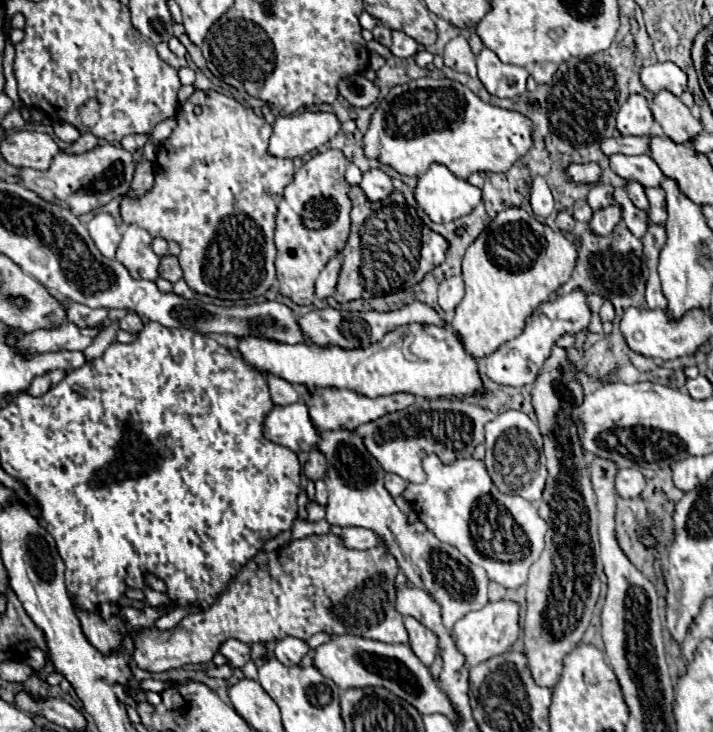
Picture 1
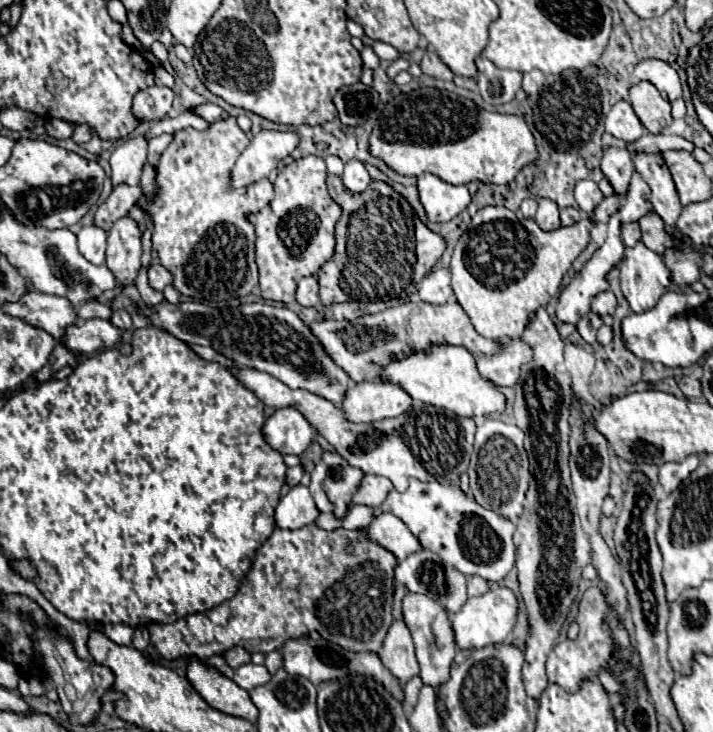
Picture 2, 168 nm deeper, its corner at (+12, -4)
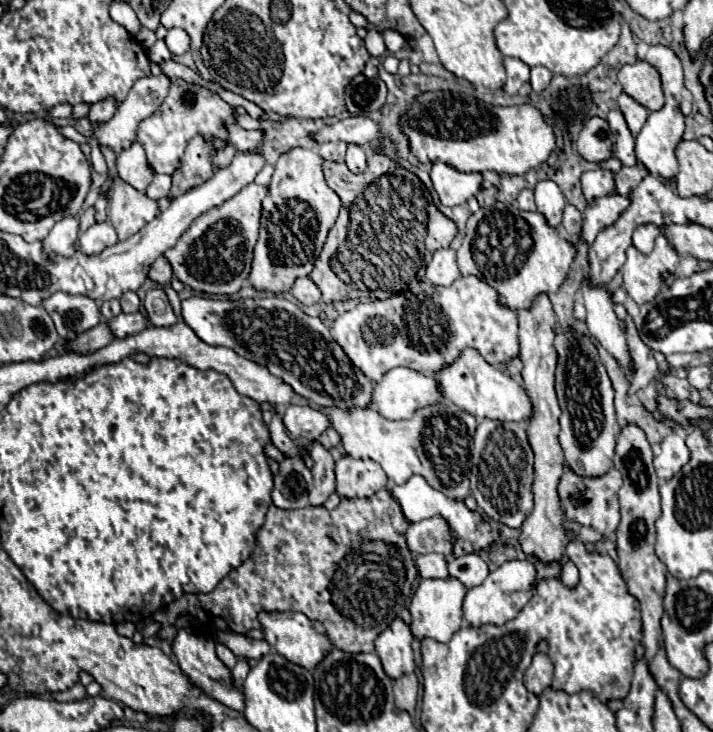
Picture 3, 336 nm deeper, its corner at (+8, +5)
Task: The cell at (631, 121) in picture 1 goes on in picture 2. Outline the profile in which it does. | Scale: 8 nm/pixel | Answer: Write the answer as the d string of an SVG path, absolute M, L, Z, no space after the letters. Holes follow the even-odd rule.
M620 100L612 106L612 110L606 116L606 132L618 140L634 142L644 134L644 126L634 114L630 102Z

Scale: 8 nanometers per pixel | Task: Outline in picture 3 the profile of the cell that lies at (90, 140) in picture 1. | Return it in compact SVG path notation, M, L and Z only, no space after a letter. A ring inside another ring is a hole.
M108 97L108 101L98 101L96 105L90 107L90 113L88 113L88 119L92 123L104 123L104 121L110 121L112 115L116 113L118 105L116 101L112 101L112 97Z

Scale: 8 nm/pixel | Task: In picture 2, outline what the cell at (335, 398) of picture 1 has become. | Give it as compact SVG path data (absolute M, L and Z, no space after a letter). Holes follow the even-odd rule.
M362 382L352 384L340 410L348 422L376 422L382 418L400 416L412 406L412 398L390 382Z

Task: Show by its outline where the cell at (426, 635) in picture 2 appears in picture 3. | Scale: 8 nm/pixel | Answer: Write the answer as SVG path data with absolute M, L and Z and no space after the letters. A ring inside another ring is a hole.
M446 577L446 579L424 579L420 583L420 587L416 589L414 597L412 597L412 605L410 605L410 613L412 613L412 633L418 639L424 637L432 637L440 643L446 643L462 625L464 625L464 615L462 615L462 601L464 595L468 593L468 589L456 581L454 577Z

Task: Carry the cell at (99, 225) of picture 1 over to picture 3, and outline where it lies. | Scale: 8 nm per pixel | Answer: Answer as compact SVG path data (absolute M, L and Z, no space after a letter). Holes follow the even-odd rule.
M102 223L102 225L92 225L88 231L80 233L80 247L86 255L94 255L100 253L102 249L114 245L118 241L116 231L110 223Z

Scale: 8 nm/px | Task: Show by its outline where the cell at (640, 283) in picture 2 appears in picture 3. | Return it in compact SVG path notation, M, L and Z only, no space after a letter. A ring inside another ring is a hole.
M664 235L656 237L656 245L648 255L642 255L636 247L630 245L626 263L620 269L626 293L638 305L652 301L662 287L662 273L674 273L676 261L678 253L672 253L672 249L668 249Z

